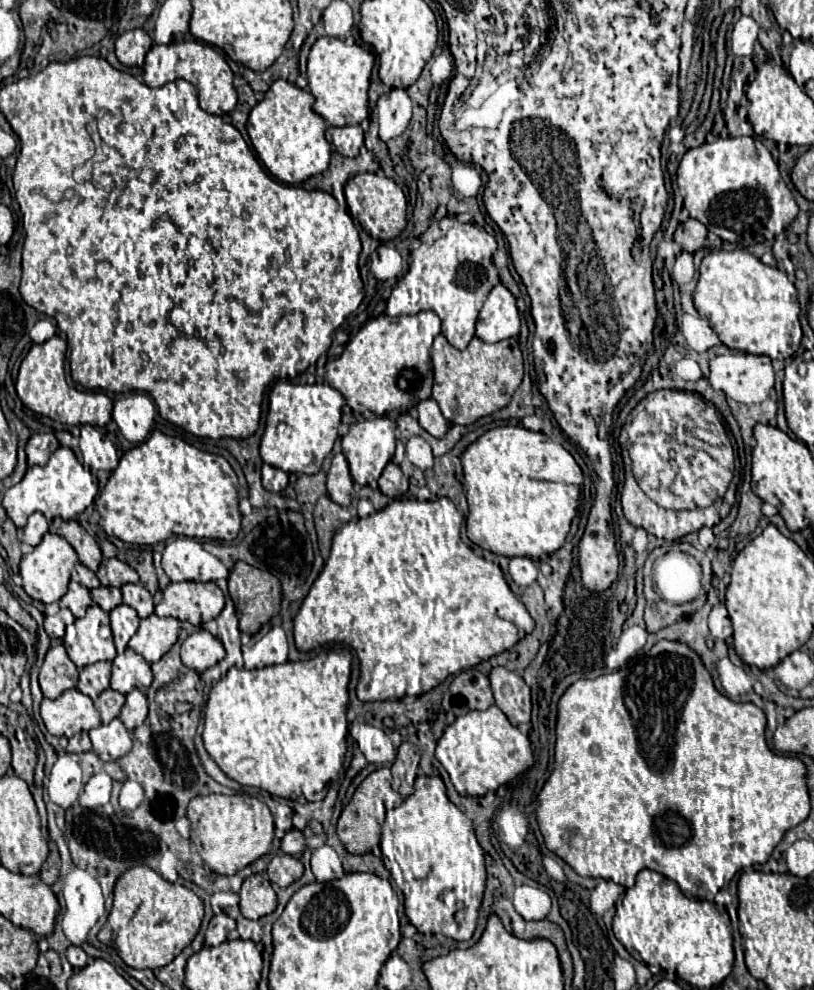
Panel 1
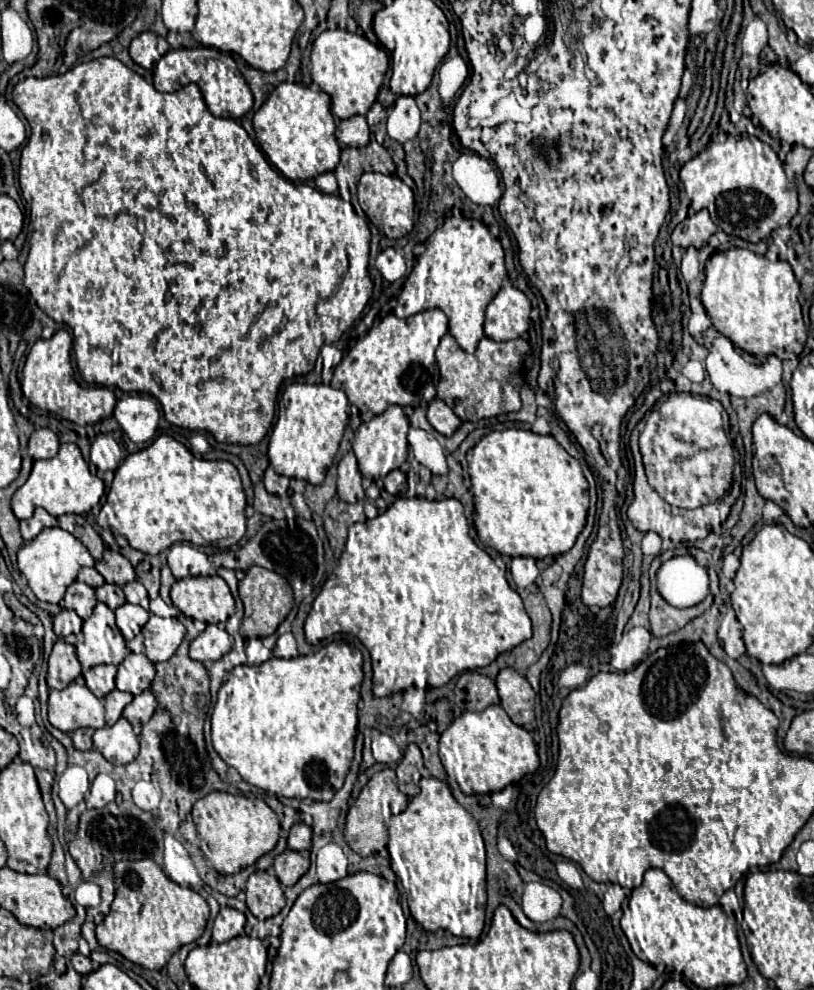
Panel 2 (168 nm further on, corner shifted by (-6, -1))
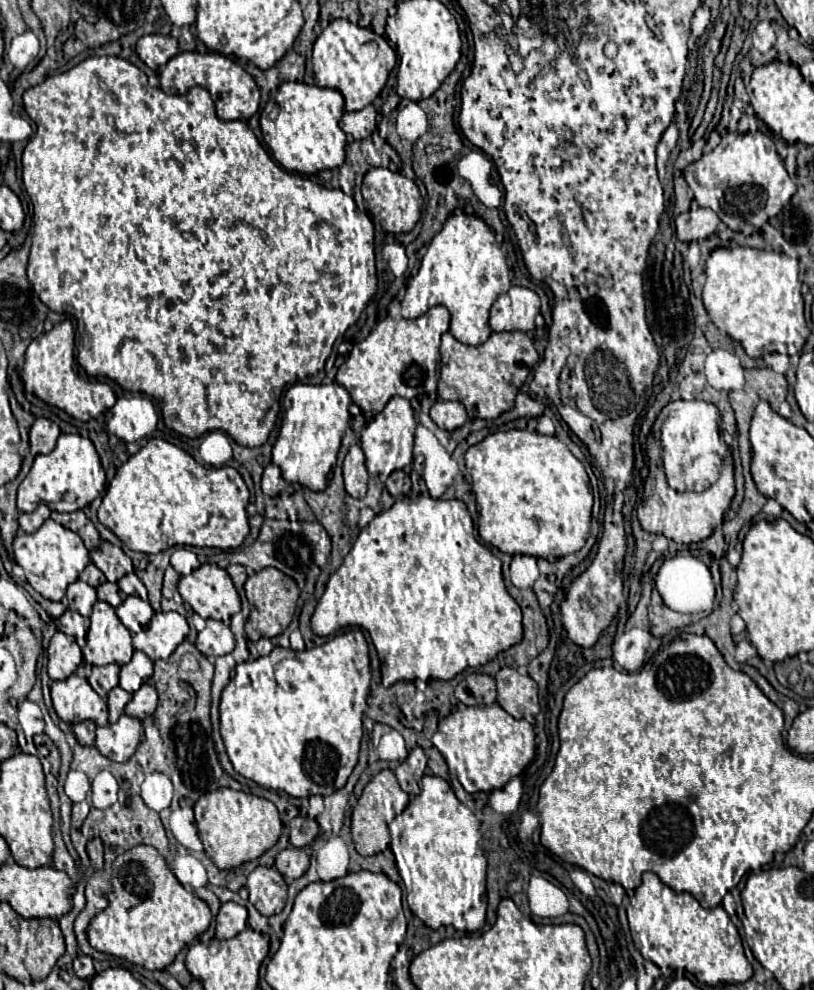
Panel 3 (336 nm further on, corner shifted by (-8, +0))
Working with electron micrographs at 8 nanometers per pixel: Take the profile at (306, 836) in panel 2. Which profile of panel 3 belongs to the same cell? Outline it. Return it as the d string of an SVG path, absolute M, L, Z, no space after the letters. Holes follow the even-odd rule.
M296 816L290 824L290 844L304 848L308 844L312 844L312 840L318 834L318 822L314 818L306 818L306 816Z

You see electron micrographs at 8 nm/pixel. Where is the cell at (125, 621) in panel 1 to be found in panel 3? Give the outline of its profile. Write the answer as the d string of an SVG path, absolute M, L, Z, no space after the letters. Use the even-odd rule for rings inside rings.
M128 596L128 598L122 602L122 606L116 608L116 614L118 614L120 622L122 622L132 634L136 634L136 632L142 632L142 628L150 622L154 610L152 610L152 606L150 606L146 600Z

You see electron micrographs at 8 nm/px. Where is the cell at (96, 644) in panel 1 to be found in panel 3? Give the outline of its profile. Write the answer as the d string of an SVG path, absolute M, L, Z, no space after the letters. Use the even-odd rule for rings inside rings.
M96 602L90 628L86 634L84 662L88 664L128 664L132 658L132 638L126 626L122 626L116 610L108 602Z

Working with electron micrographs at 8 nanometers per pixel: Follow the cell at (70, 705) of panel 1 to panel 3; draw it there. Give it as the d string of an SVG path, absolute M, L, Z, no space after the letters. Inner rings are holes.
M72 674L62 682L54 682L50 694L58 718L66 724L78 724L84 720L92 720L96 726L108 724L106 700L94 692L86 678Z

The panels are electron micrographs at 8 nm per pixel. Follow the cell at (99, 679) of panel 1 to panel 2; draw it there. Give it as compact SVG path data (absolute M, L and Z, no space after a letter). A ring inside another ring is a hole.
M96 665L84 673L88 689L102 699L114 689L114 677L116 677L116 667L114 665Z

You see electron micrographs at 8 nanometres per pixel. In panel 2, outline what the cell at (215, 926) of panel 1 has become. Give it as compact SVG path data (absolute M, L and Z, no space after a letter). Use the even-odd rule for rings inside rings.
M222 907L216 921L214 921L214 931L212 931L212 939L218 943L230 941L238 935L244 933L244 923L246 917L244 913L232 909L232 907Z

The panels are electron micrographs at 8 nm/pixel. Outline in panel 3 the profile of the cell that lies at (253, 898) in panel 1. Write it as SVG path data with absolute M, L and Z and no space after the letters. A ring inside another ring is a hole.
M258 866L246 884L250 892L250 902L262 916L274 916L282 912L286 904L286 882L276 868Z

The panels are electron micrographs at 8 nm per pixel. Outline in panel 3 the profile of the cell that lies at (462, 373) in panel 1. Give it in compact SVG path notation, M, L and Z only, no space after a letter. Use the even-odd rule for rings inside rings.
M450 332L442 334L440 344L440 380L438 380L438 398L462 402L470 418L498 418L502 412L514 408L514 398L520 386L526 382L532 366L538 362L538 352L534 350L532 340L524 332L492 332L492 336L480 346L466 346L458 342Z

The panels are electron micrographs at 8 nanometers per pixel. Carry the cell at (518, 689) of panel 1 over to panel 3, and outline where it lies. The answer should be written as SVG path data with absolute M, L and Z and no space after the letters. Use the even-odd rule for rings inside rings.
M506 666L496 674L496 684L498 684L498 704L512 718L538 714L540 710L538 688L528 674L520 674L518 670Z

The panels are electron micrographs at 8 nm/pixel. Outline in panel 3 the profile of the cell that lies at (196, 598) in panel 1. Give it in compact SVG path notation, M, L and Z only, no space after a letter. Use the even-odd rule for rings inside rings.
M202 564L194 574L182 576L178 592L186 604L202 618L230 622L230 616L240 610L240 596L226 570L216 564Z

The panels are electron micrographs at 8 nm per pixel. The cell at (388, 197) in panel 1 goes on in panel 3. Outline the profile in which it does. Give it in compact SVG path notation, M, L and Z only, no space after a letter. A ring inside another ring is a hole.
M372 168L364 176L362 196L372 218L378 220L386 232L392 232L392 234L410 232L420 218L420 204L422 204L420 190L412 180L408 180L400 172L392 172L388 168Z

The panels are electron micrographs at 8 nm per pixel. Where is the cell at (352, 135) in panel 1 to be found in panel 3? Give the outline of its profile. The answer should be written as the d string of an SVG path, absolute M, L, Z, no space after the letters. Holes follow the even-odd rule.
M370 104L358 112L344 112L340 128L354 140L366 140L376 128L376 108Z

